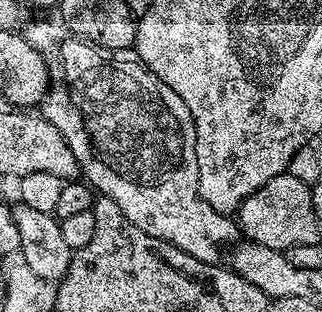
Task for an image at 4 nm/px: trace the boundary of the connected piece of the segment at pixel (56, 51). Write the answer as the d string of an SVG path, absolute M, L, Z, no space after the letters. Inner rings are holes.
M34 21L28 25L24 29L26 42L40 51L50 71L50 87L41 103L40 115L64 135L72 155L76 155L81 176L101 196L112 199L140 231L172 243L196 259L217 262L222 245L233 246L239 240L240 230L233 216L208 207L198 193L196 127L184 99L165 85L133 48L105 49L91 45L69 33L61 23Z

